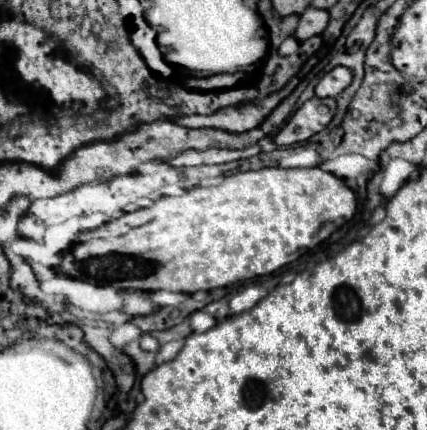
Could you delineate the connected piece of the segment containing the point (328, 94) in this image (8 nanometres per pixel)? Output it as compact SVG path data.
M336 66L334 70L330 70L328 74L322 76L322 80L316 84L314 94L318 98L334 98L338 96L348 84L352 82L352 72L344 66Z

